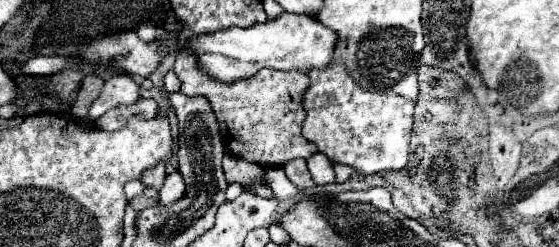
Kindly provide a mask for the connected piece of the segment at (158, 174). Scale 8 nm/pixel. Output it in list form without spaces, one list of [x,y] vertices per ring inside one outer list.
[[[156,163],[154,169],[146,169],[146,171],[140,175],[140,181],[142,181],[146,187],[154,187],[154,189],[158,189],[158,185],[162,185],[164,177],[166,177],[164,163]]]

